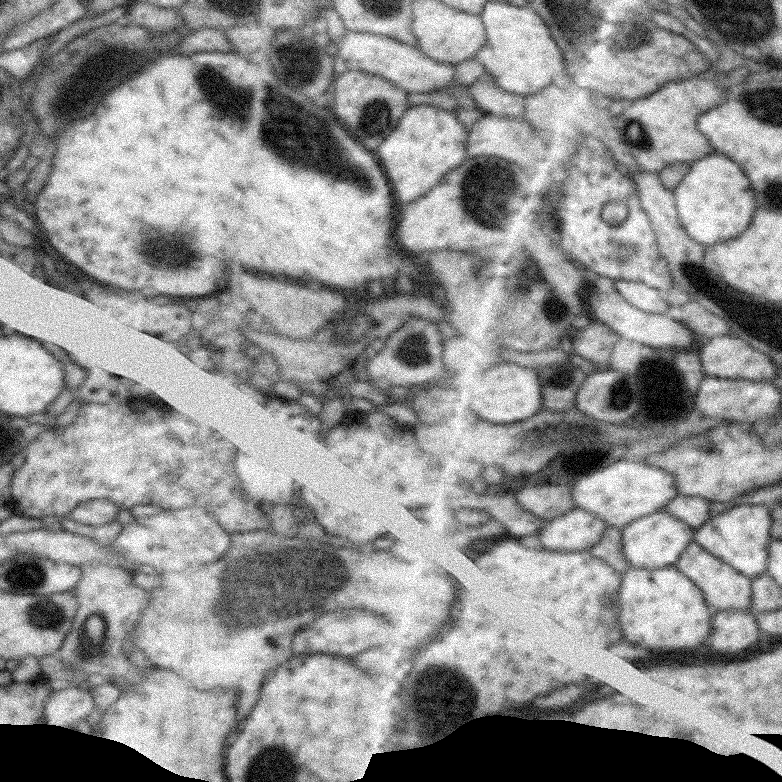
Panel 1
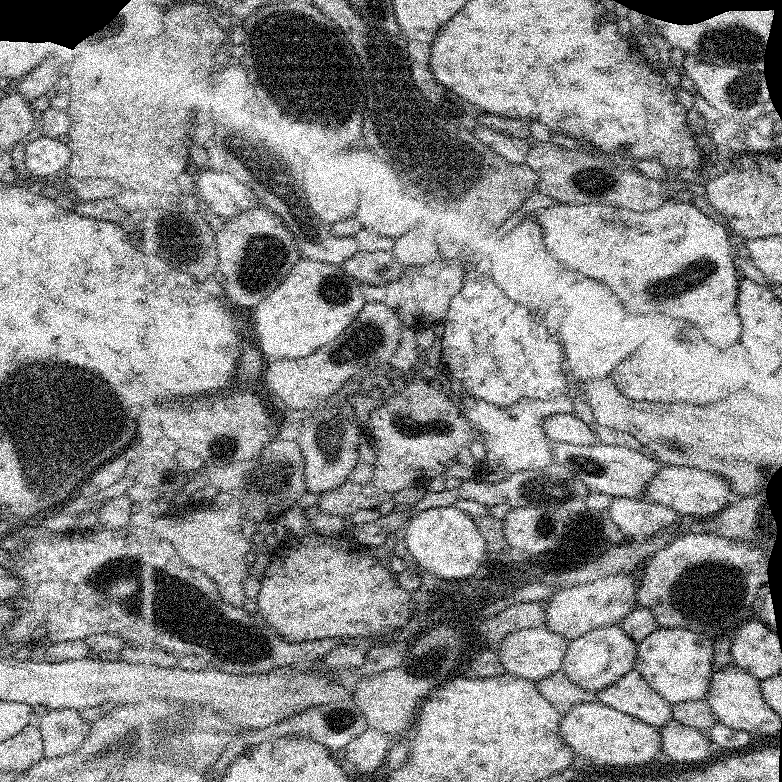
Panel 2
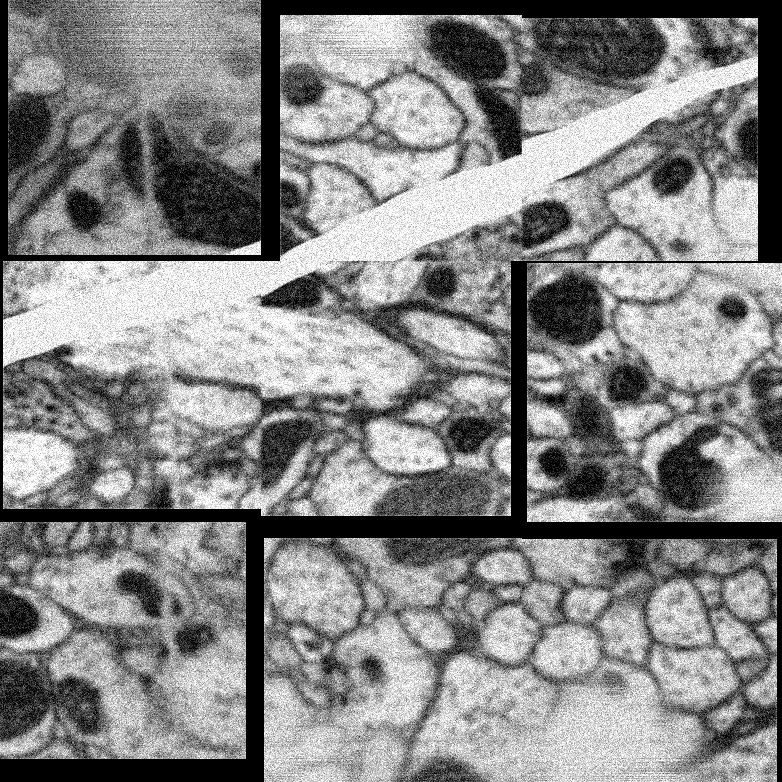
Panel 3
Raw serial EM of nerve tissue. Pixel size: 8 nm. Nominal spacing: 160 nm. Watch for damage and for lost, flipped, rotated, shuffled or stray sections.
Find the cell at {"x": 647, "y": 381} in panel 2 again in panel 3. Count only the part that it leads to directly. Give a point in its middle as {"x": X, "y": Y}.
{"x": 704, "y": 340}

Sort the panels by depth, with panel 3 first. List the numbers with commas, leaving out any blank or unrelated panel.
3, 1, 2

